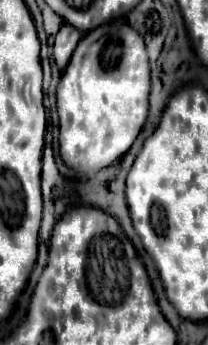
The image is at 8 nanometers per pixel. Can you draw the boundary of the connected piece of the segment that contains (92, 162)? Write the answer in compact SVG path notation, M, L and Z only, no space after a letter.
M126 22L104 24L88 32L58 84L60 156L72 170L92 174L120 160L148 116L150 66L144 40Z

